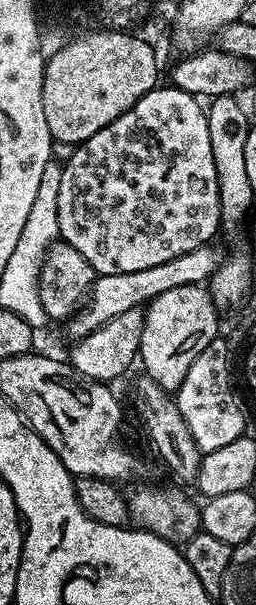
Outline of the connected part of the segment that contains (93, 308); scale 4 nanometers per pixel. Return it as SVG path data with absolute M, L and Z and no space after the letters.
M214 246L198 247L181 257L173 257L173 261L165 261L165 265L153 265L153 269L137 269L137 273L113 273L99 275L91 286L91 294L83 306L76 310L66 324L72 340L85 338L93 329L105 325L117 313L125 313L134 307L142 308L161 293L169 293L169 289L181 289L181 285L203 285L210 280L221 262L221 255L214 251Z

